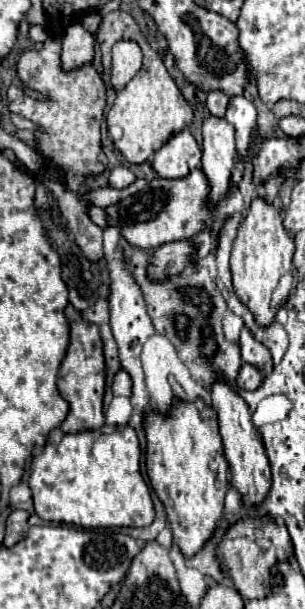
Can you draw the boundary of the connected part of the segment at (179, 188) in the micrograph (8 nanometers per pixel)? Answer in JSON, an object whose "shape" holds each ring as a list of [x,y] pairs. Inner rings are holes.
{"shape":[[[202,168],[192,170],[188,176],[178,178],[178,180],[166,180],[166,178],[154,178],[152,182],[146,184],[144,190],[140,190],[134,196],[128,196],[126,200],[118,202],[116,206],[106,208],[108,212],[108,224],[118,226],[122,236],[138,248],[158,248],[166,242],[182,240],[182,238],[192,238],[204,230],[216,212],[228,202],[228,196],[224,196],[216,206],[208,204],[208,194],[210,194],[210,184]]]}

